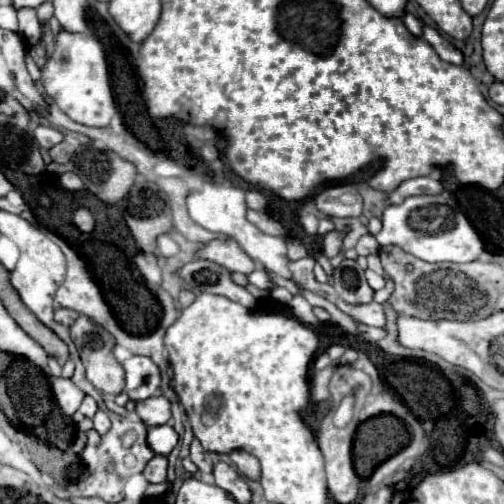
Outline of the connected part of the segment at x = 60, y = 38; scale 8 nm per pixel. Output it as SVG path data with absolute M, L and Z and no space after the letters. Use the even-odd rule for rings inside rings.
M61 29L55 35L51 55L41 67L41 85L45 95L49 95L69 119L81 125L107 127L117 111L109 85L105 49L95 35L69 33Z

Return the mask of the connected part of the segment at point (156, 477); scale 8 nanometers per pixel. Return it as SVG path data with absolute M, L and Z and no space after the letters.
M155 455L143 469L143 475L149 483L163 483L167 479L167 457Z

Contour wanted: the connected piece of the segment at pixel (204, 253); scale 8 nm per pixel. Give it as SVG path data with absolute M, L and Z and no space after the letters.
M215 239L215 241L207 243L199 251L199 257L215 261L215 263L227 267L229 271L237 271L237 273L245 273L245 275L255 271L255 261L233 239Z

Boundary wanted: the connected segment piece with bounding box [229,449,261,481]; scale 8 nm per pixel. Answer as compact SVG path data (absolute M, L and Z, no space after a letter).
M237 449L237 451L231 451L231 453L229 453L229 459L237 465L237 469L239 469L245 477L249 477L249 479L253 479L253 481L259 479L261 465L259 465L257 457L253 457L253 455L247 453L247 451Z

